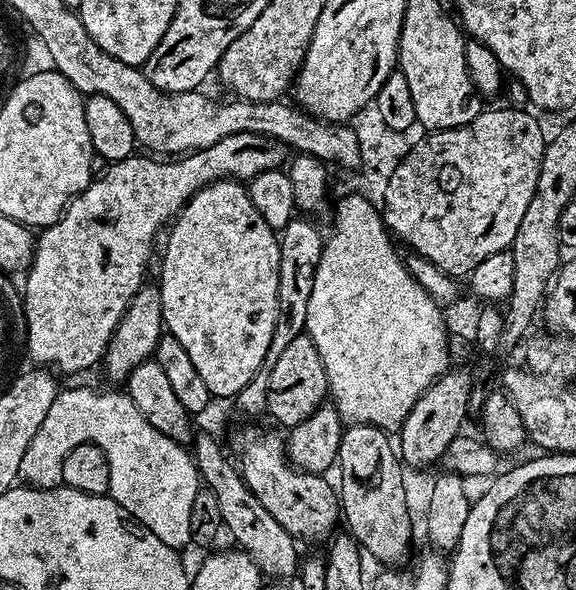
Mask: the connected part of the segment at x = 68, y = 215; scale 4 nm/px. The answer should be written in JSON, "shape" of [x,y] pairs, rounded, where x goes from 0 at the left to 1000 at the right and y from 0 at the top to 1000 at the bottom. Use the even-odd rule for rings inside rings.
{"shape":[[[422,224],[401,227],[394,234],[382,236],[380,241],[375,241],[370,247],[332,256],[326,261],[316,263],[313,268],[285,271],[267,268],[259,261],[248,261],[252,264],[233,261],[212,271],[191,276],[181,292],[155,307],[153,315],[120,344],[120,351],[106,361],[102,371],[97,373],[94,380],[87,380],[83,386],[76,388],[76,392],[63,402],[56,447],[49,453],[47,466],[43,468],[50,468],[43,475],[43,569],[50,575],[50,603],[64,615],[59,619],[76,620],[85,627],[97,627],[101,632],[148,631],[160,617],[174,619],[182,595],[189,592],[189,581],[200,566],[200,559],[210,549],[214,532],[224,522],[224,515],[234,505],[234,498],[253,480],[252,459],[259,454],[259,439],[266,434],[266,412],[271,410],[273,398],[280,393],[280,385],[283,385],[283,393],[288,381],[306,368],[307,361],[319,353],[321,344],[326,342],[345,320],[356,319],[363,312],[372,312],[382,305],[408,305],[413,308],[436,307],[448,298],[451,292],[486,286],[490,280],[497,276],[498,263],[495,264],[495,261],[498,261],[498,249],[491,239],[458,231],[453,225]]]}

